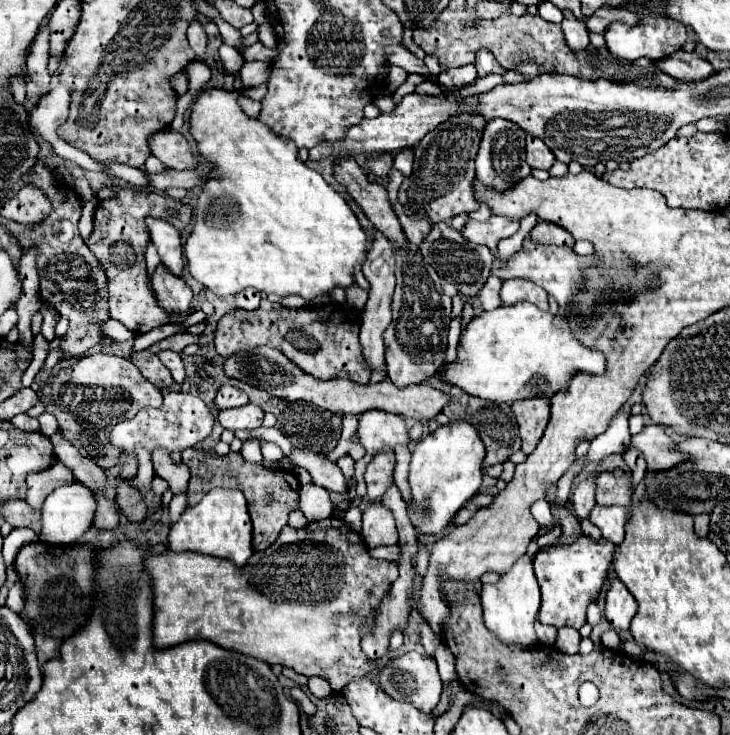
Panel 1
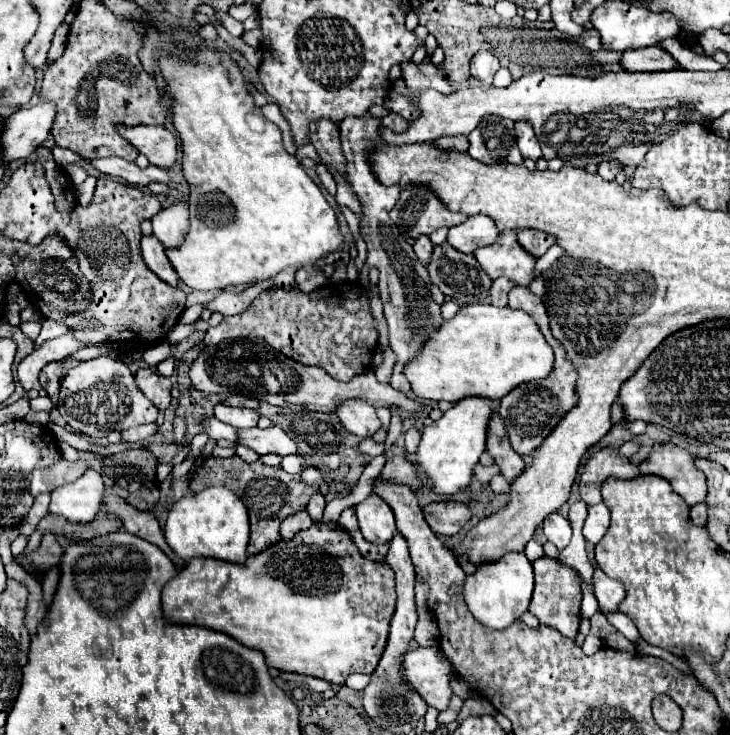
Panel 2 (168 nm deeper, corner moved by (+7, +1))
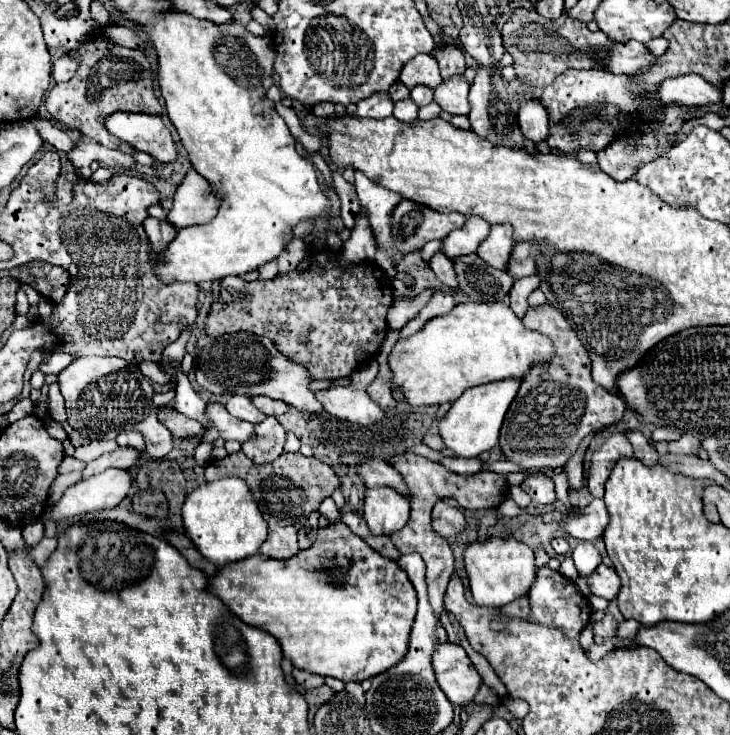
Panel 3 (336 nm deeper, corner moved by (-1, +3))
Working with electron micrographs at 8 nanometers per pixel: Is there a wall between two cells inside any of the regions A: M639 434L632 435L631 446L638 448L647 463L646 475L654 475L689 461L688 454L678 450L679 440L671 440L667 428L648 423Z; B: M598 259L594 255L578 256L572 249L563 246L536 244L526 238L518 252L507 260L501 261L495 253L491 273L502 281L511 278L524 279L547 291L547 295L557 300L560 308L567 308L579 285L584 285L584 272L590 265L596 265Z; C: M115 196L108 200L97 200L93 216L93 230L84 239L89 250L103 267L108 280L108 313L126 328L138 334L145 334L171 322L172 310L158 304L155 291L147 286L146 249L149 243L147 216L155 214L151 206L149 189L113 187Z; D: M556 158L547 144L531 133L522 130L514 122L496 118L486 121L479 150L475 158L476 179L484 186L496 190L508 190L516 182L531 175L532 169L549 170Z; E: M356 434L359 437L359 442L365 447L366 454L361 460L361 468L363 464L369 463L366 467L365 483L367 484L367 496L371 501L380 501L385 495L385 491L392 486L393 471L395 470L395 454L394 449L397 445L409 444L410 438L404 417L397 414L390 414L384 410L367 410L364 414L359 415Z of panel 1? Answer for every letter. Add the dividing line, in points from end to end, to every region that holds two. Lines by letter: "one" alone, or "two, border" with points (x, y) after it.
A: one
B: one
C: one
D: two, border (528, 133), (525, 137), (524, 156), (532, 168)
E: two, border (393, 449), (385, 446), (368, 462)

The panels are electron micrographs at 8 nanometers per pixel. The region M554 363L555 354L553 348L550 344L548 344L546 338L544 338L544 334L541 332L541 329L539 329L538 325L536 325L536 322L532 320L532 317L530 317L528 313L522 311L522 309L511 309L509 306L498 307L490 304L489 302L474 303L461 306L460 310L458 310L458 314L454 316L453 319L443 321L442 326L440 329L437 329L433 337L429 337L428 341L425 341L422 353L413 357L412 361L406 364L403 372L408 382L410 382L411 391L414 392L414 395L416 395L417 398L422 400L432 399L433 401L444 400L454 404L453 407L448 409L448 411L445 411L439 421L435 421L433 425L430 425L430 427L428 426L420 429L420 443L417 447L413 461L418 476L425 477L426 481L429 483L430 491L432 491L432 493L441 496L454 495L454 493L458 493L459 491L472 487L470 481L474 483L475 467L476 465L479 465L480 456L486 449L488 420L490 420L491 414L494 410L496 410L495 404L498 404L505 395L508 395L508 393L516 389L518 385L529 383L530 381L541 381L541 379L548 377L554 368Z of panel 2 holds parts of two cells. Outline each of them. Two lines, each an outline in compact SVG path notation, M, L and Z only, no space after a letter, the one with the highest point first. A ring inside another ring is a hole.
M484 302L461 306L460 310L458 310L458 314L454 316L453 319L449 319L448 321L444 320L442 326L440 329L437 329L433 337L429 337L428 341L425 341L422 353L413 357L412 361L406 364L403 373L408 382L410 382L411 391L414 392L414 395L416 395L417 398L422 400L444 400L456 404L457 401L466 399L466 397L482 397L483 399L493 401L493 403L498 404L505 395L508 395L508 393L516 389L518 385L529 383L530 381L541 381L541 379L548 377L554 368L554 363L555 354L553 348L548 344L548 341L544 338L544 334L541 332L541 329L539 329L536 322L532 320L532 317L530 317L528 313L525 313L522 309L511 309L509 306L498 307L490 304L489 302Z
M466 397L445 411L439 421L420 429L420 443L413 461L418 476L425 477L432 493L454 495L472 487L470 481L474 483L475 467L486 449L488 420L494 410L496 405L493 401Z

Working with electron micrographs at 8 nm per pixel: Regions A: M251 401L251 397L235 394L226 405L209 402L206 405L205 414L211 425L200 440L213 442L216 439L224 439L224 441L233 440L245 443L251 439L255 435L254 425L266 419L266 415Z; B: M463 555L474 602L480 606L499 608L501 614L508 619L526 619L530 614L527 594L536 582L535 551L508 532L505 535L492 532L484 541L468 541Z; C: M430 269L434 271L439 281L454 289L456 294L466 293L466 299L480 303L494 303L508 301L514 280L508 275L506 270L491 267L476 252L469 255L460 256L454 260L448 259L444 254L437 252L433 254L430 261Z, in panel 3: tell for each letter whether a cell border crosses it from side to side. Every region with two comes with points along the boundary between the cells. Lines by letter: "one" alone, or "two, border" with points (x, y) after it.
A: two, border (225, 405), (225, 408), (234, 416), (254, 424)
B: two, border (526, 596), (522, 595), (499, 608)
C: two, border (453, 260), (452, 266), (459, 292)

